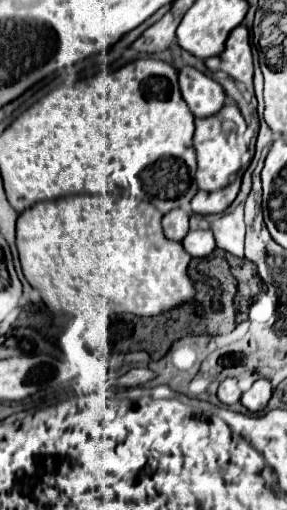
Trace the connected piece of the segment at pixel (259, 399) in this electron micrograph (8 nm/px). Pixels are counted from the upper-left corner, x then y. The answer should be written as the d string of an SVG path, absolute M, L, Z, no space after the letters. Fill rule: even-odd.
M257 380L243 396L241 396L241 404L251 410L251 412L261 412L265 410L269 398L271 398L271 384L267 380Z

